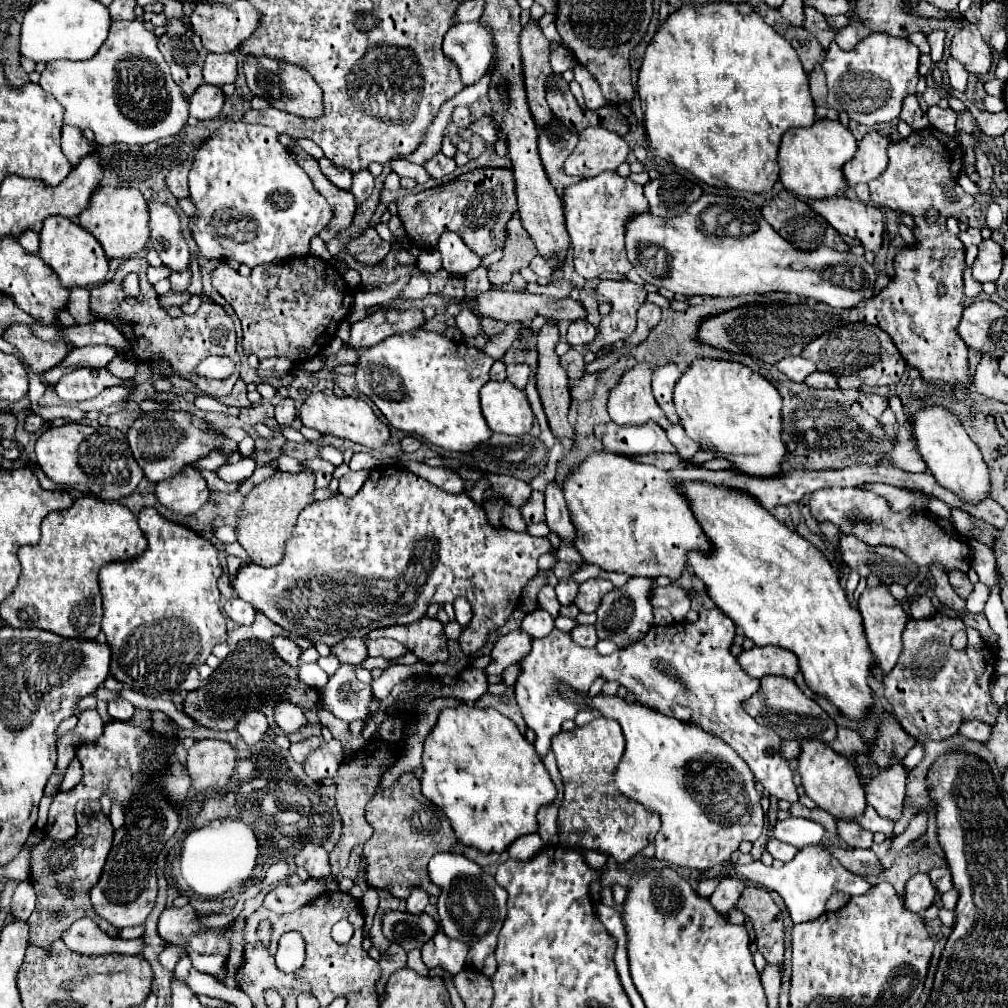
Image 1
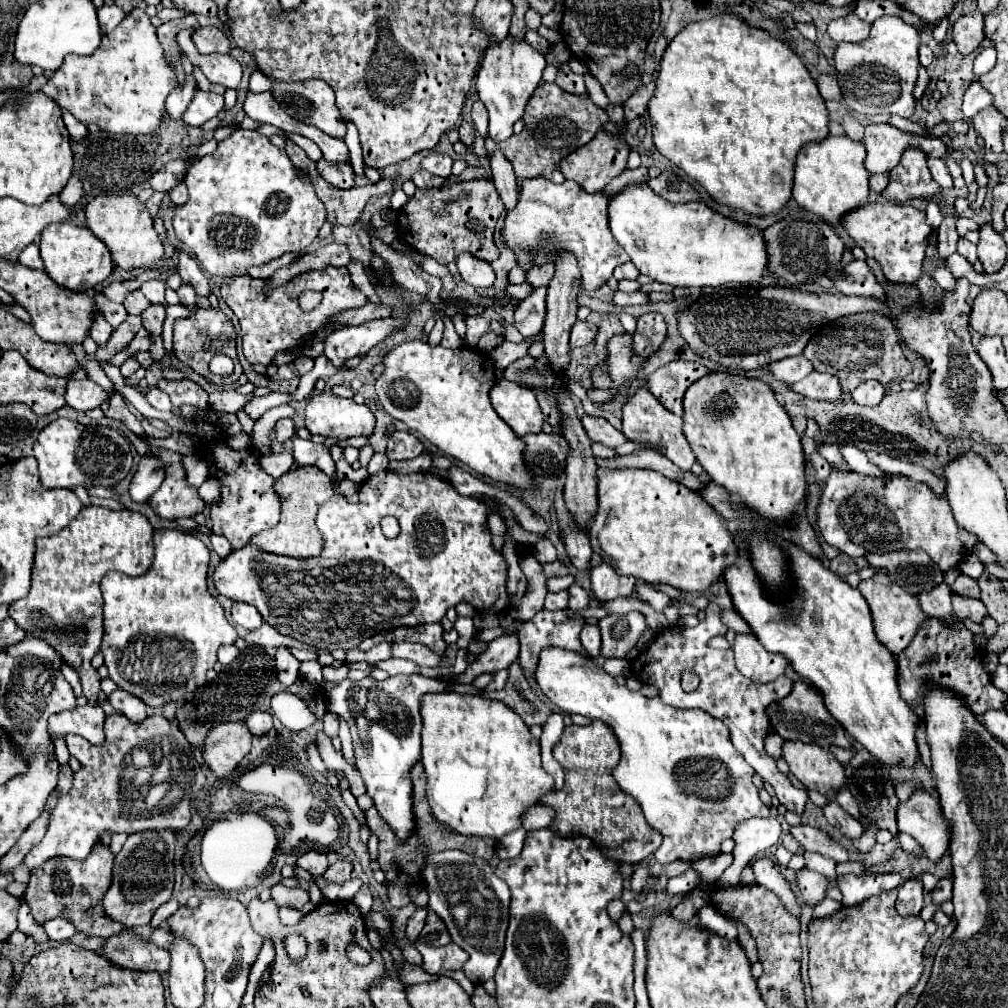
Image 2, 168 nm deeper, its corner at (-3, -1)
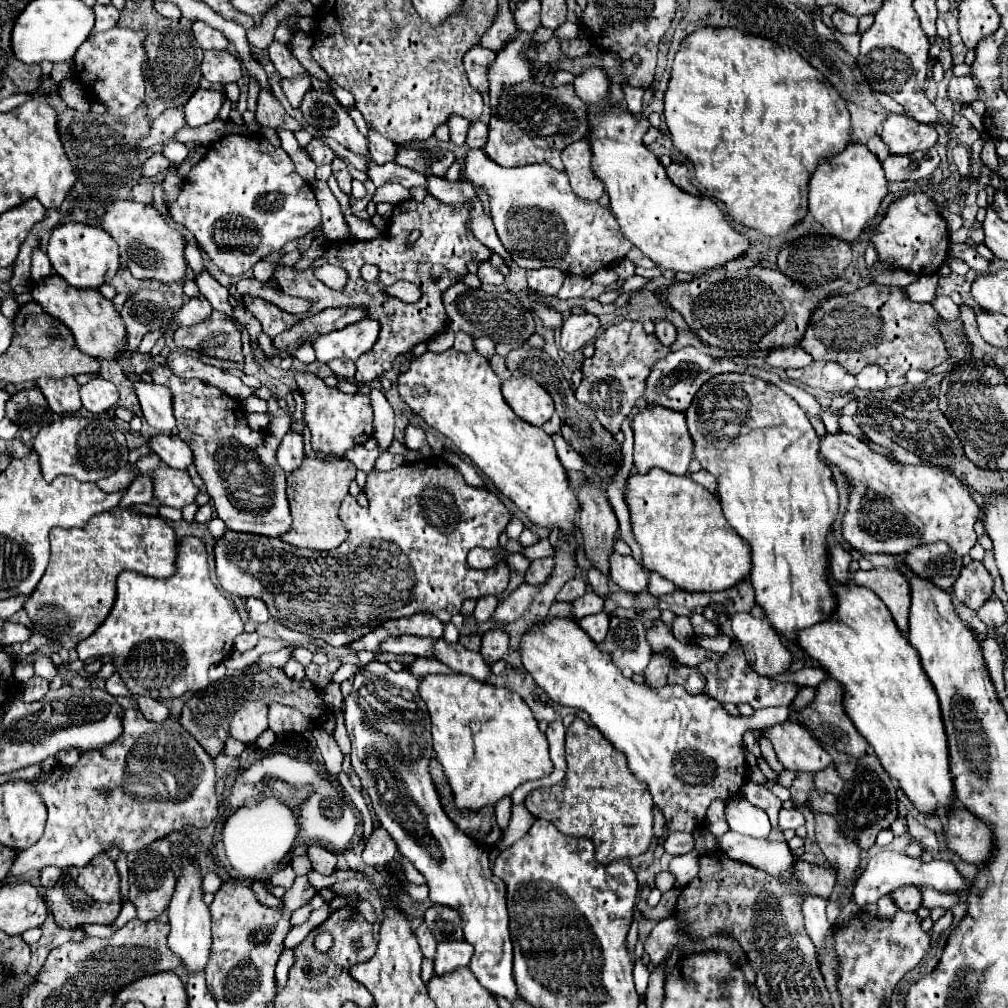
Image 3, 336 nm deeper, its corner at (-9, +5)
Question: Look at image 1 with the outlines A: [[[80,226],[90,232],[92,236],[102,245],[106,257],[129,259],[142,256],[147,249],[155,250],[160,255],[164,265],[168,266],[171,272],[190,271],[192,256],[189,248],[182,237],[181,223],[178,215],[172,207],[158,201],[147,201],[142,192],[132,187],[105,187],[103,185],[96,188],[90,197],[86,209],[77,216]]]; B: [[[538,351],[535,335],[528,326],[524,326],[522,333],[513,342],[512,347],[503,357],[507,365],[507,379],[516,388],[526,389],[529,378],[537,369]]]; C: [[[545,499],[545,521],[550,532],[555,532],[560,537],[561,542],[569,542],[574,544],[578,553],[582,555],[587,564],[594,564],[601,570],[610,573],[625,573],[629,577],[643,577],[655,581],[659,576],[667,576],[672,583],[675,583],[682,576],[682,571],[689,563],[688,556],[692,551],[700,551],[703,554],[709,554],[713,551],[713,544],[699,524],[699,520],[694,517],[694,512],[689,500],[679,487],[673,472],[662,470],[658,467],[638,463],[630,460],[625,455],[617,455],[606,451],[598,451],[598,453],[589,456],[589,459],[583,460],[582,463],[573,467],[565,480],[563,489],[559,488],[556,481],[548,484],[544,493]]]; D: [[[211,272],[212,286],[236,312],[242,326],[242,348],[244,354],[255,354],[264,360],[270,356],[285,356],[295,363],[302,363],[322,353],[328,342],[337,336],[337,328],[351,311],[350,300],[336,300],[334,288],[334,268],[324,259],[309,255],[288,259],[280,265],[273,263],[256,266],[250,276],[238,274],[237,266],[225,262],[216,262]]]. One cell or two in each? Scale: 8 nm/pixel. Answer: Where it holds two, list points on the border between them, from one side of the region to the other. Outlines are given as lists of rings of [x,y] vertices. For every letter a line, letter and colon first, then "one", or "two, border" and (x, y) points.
A: two, border (148, 201), (149, 237), (146, 245), (147, 248)
B: two, border (507, 365), (525, 363), (533, 372)
C: two, border (563, 489), (562, 493), (567, 510), (575, 529), (573, 543)
D: one

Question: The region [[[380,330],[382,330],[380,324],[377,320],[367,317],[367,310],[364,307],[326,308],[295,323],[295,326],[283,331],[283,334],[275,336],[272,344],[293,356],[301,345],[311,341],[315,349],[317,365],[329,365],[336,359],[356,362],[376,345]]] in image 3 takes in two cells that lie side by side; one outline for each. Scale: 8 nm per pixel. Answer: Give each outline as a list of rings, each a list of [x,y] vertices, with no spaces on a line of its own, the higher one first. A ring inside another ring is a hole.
[[[364,307],[326,308],[295,323],[295,326],[283,331],[283,334],[275,336],[272,344],[293,356],[304,343],[328,335],[330,331],[343,329],[366,317],[367,310]]]
[[[366,317],[312,340],[317,365],[329,365],[336,359],[358,361],[376,345],[380,330],[382,328],[377,320]]]

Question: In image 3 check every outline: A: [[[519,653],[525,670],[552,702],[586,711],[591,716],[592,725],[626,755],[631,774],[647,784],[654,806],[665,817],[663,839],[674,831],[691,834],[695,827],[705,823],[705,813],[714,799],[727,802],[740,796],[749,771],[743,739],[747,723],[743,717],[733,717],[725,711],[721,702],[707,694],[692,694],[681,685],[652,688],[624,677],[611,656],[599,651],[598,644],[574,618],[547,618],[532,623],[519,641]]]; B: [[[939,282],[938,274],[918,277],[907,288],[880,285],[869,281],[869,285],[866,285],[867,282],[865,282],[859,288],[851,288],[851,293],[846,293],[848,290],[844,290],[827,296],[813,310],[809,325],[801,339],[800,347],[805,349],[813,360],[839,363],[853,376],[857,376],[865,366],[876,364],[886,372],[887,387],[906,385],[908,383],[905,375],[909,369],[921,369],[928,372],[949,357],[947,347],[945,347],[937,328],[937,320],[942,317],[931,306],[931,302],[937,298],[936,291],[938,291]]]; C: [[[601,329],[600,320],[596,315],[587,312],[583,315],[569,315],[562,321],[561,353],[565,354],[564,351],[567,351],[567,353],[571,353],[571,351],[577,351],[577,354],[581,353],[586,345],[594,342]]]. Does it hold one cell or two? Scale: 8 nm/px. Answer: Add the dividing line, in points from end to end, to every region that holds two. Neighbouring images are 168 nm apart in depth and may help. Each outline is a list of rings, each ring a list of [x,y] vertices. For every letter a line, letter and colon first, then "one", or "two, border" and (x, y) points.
A: one
B: two, border (905, 288), (905, 293), (909, 298), (930, 304)
C: one

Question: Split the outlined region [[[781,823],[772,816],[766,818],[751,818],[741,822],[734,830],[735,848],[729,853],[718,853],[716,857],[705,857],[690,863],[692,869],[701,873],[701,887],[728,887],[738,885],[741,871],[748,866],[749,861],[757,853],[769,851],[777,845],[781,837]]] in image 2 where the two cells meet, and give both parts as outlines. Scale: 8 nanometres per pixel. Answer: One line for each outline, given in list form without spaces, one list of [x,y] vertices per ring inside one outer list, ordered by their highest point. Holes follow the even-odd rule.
[[[772,816],[766,818],[751,818],[741,822],[734,830],[735,848],[733,863],[723,871],[713,887],[728,887],[738,885],[741,871],[748,866],[749,861],[757,853],[769,851],[777,845],[781,837],[781,823]]]
[[[718,853],[716,857],[705,857],[698,859],[690,863],[692,869],[701,873],[701,887],[711,888],[713,887],[714,880],[717,880],[719,876],[733,863],[734,855],[729,853]]]

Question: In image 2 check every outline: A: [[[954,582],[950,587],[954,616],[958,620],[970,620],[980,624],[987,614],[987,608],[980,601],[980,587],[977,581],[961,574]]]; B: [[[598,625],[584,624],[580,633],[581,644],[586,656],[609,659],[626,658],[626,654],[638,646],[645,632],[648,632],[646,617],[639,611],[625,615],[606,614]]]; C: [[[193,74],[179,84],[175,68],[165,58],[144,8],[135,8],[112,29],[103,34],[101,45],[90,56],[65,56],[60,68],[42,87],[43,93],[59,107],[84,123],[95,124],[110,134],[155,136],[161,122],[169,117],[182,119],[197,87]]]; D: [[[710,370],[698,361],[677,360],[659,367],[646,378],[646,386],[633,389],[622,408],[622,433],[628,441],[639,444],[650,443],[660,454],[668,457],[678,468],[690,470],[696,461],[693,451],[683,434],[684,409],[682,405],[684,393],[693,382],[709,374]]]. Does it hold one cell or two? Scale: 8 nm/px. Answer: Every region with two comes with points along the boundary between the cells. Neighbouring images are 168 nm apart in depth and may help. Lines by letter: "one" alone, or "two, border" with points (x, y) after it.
A: two, border (952, 593), (966, 596), (979, 598)
B: two, border (598, 625), (601, 636), (602, 658)
C: two, border (178, 83), (165, 97), (164, 107), (168, 116)
D: two, border (646, 385), (648, 390), (670, 412), (681, 416)

